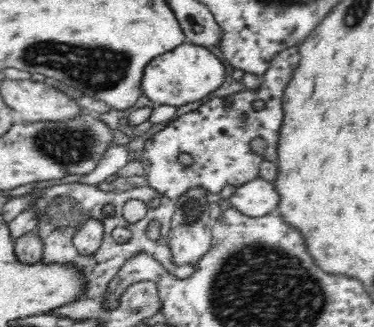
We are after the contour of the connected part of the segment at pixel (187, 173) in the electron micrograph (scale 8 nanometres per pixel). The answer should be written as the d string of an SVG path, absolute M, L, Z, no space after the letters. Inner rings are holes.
M298 46L284 49L271 60L257 91L245 90L231 96L231 107L222 107L222 99L213 98L195 111L174 118L151 136L139 159L148 186L175 201L191 186L205 186L219 194L227 185L239 187L259 178L263 161L277 161L279 133L285 117L283 97L299 63L301 52ZM255 101L263 101L263 107L255 109ZM181 154L193 156L195 165L185 167L179 160Z

